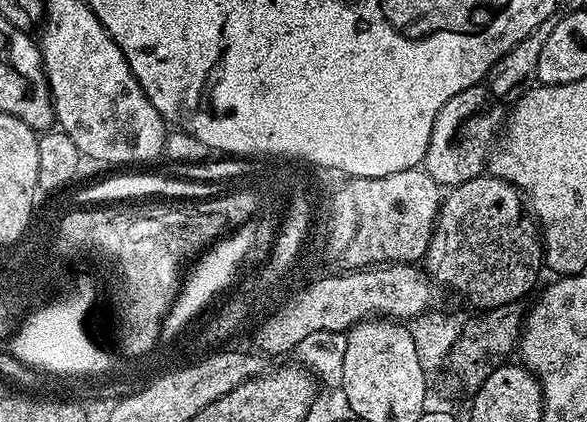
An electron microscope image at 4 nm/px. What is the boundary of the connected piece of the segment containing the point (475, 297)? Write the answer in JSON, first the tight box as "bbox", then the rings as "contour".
{"bbox":[422,176,544,311],"contour":[[[491,176],[466,180],[466,184],[451,187],[441,201],[436,228],[428,250],[424,253],[422,266],[433,283],[441,282],[442,285],[465,294],[469,304],[476,306],[472,308],[477,311],[520,302],[528,293],[531,295],[537,289],[536,281],[544,266],[544,243],[537,223],[526,213],[526,202],[521,191],[505,178]]]}

